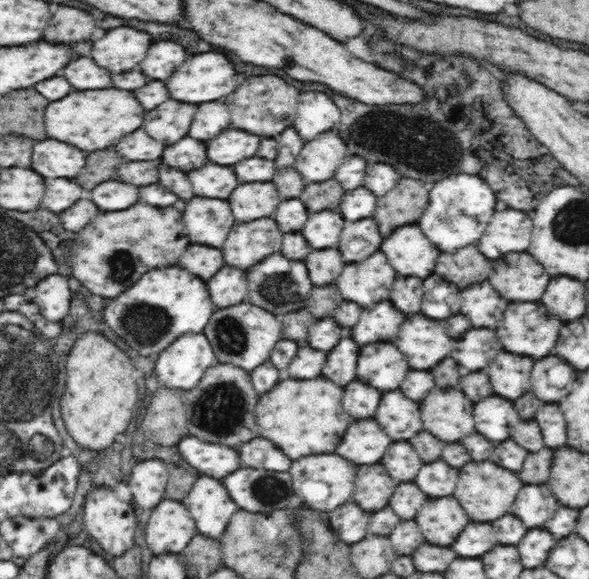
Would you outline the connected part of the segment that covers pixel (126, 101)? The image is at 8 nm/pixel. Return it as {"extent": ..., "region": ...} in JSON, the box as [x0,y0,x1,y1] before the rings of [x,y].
{"extent":[45,89,145,151],"region":[[[99,89],[99,91],[73,91],[67,97],[49,103],[45,109],[47,135],[65,141],[83,151],[97,151],[115,145],[117,139],[143,125],[145,111],[131,91]]]}

